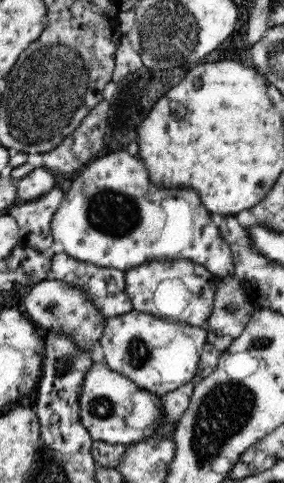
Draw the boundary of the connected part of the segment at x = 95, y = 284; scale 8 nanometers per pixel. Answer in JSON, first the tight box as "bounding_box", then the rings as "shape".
{"bounding_box":[43,251,134,318],"shape":[[[56,251],[51,258],[51,268],[43,274],[43,278],[64,280],[71,286],[78,286],[90,294],[94,305],[106,316],[113,318],[134,309],[129,295],[125,292],[125,271],[111,267],[99,267],[95,263],[79,261],[68,256],[65,251]]]}

